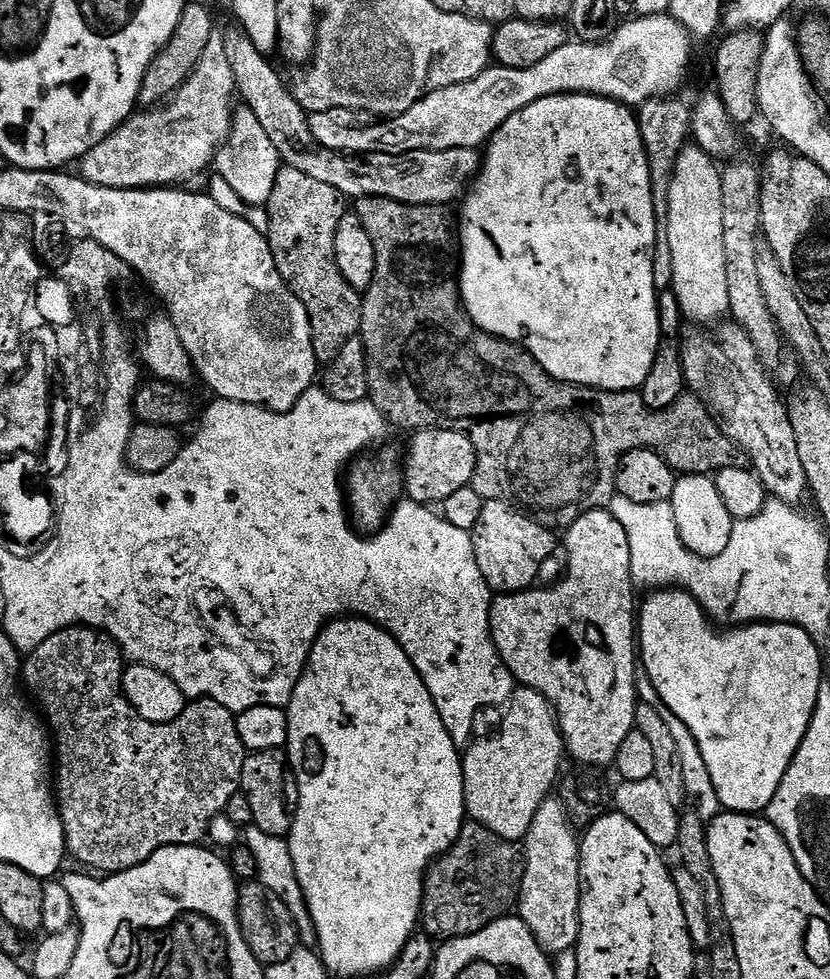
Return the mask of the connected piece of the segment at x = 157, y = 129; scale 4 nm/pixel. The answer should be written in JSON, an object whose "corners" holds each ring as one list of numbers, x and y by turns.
{"corners":[[213,38,179,92,163,106,152,106,129,116,79,161,79,175,92,184,111,188,183,185,183,180,213,167,216,153,232,132,232,99,237,96,234,70,226,56,224,40]]}

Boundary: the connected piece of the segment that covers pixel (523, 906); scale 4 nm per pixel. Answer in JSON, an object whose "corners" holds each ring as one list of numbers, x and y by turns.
{"corners":[[559,798,542,802,522,841,524,881,518,897,518,915,549,954,570,952,580,939,580,842,568,807]]}

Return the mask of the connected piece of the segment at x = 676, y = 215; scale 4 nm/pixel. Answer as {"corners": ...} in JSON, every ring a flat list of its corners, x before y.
{"corners":[[685,146,672,170,672,185,668,195,666,235,670,254,674,254,674,278,671,291,678,298,680,310,693,325,712,326,715,320,729,315,730,286,726,286,726,246,722,246,722,168,701,148]]}

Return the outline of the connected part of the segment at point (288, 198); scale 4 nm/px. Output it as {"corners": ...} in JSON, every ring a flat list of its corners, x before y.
{"corners":[[287,166,281,167,278,178,274,182,274,194,270,196,266,205,268,211,268,228,266,235,268,245,272,248,274,262,282,274,282,278,301,302,306,306,310,326,312,327,312,341,314,354,317,358,331,358,346,346,346,342,357,339,360,323,362,322,361,293,356,292,342,278,334,258,334,234,338,230,338,222,346,211,345,197,340,195,334,186,326,186,326,182,317,182,310,178,310,174,302,174,302,170,294,170]]}

